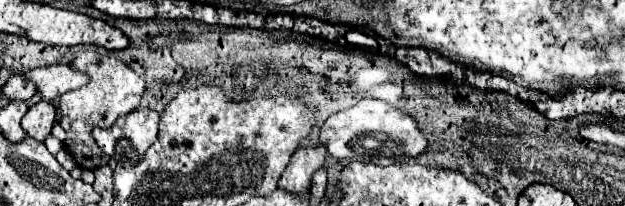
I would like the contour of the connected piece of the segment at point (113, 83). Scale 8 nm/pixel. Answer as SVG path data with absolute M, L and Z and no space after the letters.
M93 50L79 52L75 56L75 60L71 62L71 66L75 70L91 76L91 82L87 86L83 86L79 90L73 90L73 92L67 92L59 98L59 110L61 110L59 124L67 132L65 148L71 152L71 156L75 156L75 160L81 168L93 170L93 168L99 168L99 166L107 164L109 156L99 150L95 138L91 136L91 130L95 126L107 128L119 116L125 116L127 112L133 112L139 106L141 96L145 92L145 80L139 74L135 74L127 64L123 64L119 58L103 56L103 54L97 54Z

